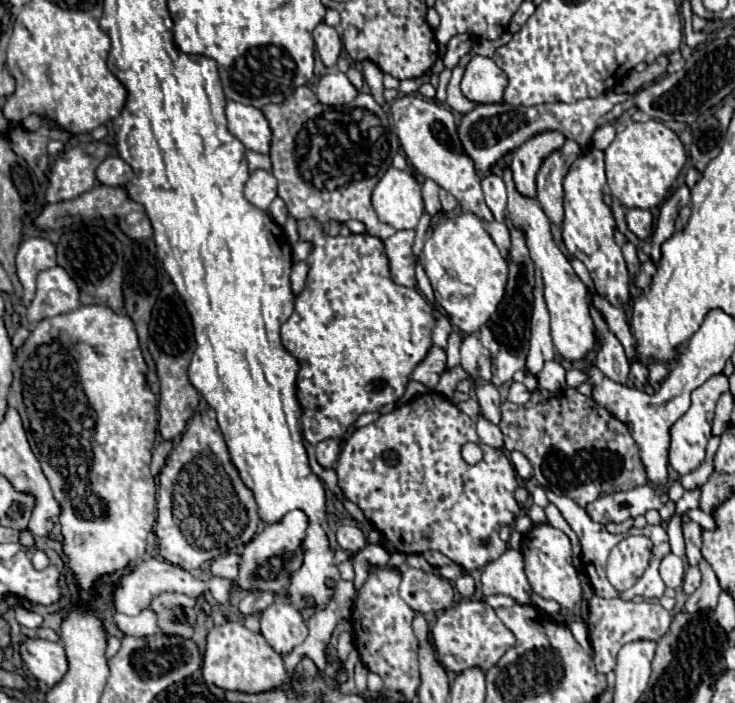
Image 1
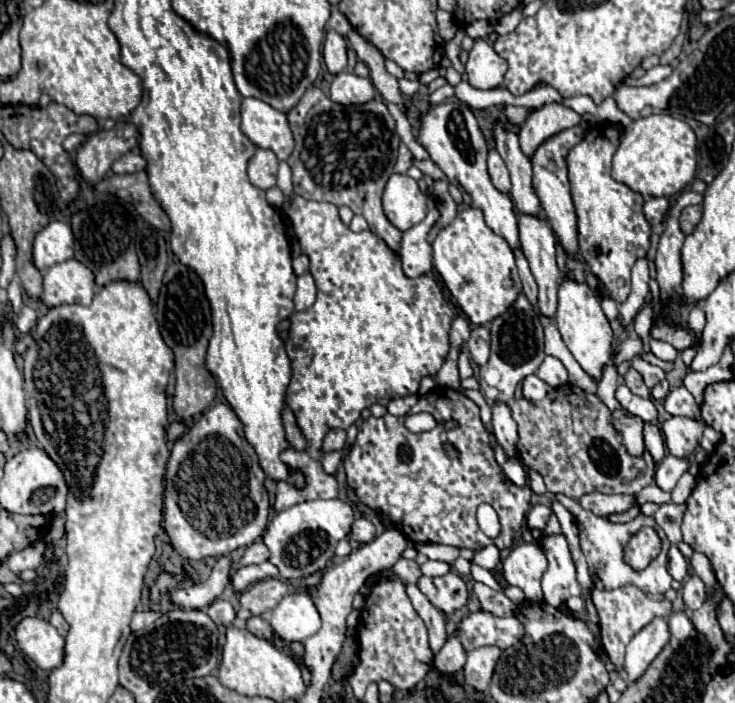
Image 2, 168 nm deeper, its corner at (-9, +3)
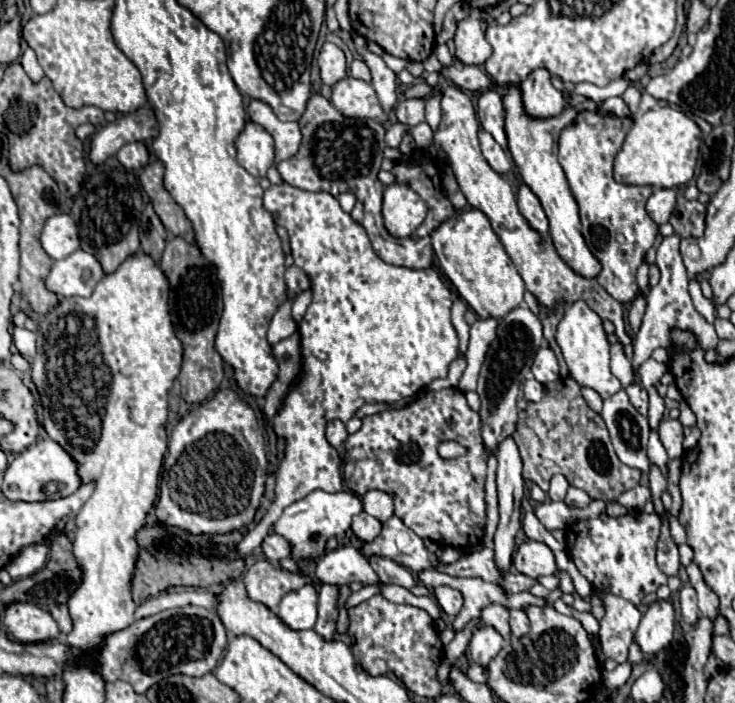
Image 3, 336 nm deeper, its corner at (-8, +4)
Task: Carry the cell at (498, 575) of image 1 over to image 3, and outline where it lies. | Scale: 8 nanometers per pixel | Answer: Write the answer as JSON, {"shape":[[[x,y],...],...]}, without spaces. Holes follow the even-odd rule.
{"shape":[[[532,539],[524,541],[514,553],[514,567],[520,573],[534,577],[534,579],[542,575],[552,575],[558,569],[550,547],[546,547],[540,541],[532,541]]]}

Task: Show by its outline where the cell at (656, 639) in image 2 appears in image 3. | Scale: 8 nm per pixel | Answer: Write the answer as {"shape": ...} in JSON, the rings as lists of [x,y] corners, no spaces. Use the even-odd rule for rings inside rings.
{"shape":[[[656,601],[644,613],[640,627],[636,631],[636,643],[642,653],[658,653],[668,647],[674,631],[674,607],[668,601]]]}

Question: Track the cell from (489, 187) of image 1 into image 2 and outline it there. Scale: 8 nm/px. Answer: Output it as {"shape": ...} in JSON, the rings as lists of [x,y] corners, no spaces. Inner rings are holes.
{"shape":[[[497,150],[489,152],[489,176],[493,186],[501,192],[501,194],[509,194],[511,190],[511,180],[509,180],[509,170],[503,164],[501,156],[497,154]]]}

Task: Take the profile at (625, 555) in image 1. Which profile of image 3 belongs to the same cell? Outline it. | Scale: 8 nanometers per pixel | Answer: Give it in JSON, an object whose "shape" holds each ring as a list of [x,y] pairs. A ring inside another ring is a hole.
{"shape":[[[602,593],[602,599],[606,601],[606,615],[600,621],[602,651],[616,663],[624,663],[628,659],[626,653],[642,615],[634,605],[630,605],[628,601],[620,601],[610,593],[606,597]]]}

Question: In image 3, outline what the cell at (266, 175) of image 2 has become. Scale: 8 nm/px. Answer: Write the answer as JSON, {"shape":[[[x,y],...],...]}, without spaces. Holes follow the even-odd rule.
{"shape":[[[246,121],[236,141],[238,163],[254,177],[266,177],[268,167],[274,163],[274,139],[258,123]]]}

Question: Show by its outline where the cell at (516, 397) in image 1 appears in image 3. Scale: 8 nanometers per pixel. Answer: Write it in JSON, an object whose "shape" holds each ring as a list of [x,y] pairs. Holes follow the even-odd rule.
{"shape":[[[534,379],[526,381],[526,385],[524,385],[524,397],[526,397],[528,401],[540,401],[540,399],[544,397],[544,387],[542,387],[542,383],[538,383],[538,381],[534,381]]]}

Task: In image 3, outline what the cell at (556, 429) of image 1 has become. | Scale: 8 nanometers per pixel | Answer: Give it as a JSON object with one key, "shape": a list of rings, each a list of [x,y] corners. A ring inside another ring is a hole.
{"shape":[[[558,379],[544,385],[544,399],[538,403],[518,401],[518,429],[514,433],[520,457],[524,461],[522,477],[536,483],[542,491],[548,491],[550,477],[562,473],[572,487],[578,487],[590,495],[590,499],[616,501],[620,493],[636,487],[642,473],[618,461],[608,437],[606,423],[594,413],[574,379]]]}

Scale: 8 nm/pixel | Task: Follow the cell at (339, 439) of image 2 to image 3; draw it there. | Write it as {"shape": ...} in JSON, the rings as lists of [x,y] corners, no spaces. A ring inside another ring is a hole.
{"shape":[[[332,419],[326,427],[326,439],[330,445],[334,447],[342,447],[342,443],[346,441],[348,437],[348,431],[346,431],[346,425],[340,421],[340,419]]]}

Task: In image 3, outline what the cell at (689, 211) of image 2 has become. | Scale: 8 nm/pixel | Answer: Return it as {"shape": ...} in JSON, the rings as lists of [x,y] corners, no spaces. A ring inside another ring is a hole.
{"shape":[[[682,201],[670,215],[670,225],[680,237],[702,237],[706,229],[706,207],[700,201]]]}

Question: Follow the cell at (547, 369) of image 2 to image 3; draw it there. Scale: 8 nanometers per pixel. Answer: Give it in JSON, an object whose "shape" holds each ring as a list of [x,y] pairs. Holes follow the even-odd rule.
{"shape":[[[540,347],[536,353],[536,359],[532,363],[532,375],[536,377],[536,381],[540,383],[548,383],[548,381],[556,381],[560,377],[558,373],[558,361],[556,355],[552,353],[550,347]]]}

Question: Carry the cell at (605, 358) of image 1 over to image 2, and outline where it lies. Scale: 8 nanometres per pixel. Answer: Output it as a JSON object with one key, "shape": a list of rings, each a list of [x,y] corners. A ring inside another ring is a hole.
{"shape":[[[629,368],[627,374],[623,376],[623,380],[625,380],[625,384],[629,386],[629,390],[631,390],[633,394],[643,396],[643,398],[651,398],[651,390],[645,386],[641,374],[639,374],[635,368]]]}

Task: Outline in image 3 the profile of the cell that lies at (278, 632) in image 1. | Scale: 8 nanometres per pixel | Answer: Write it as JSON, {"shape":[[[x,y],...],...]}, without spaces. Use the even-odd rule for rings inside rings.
{"shape":[[[304,585],[280,601],[278,617],[292,629],[312,629],[316,623],[316,603],[318,593],[314,585]]]}

